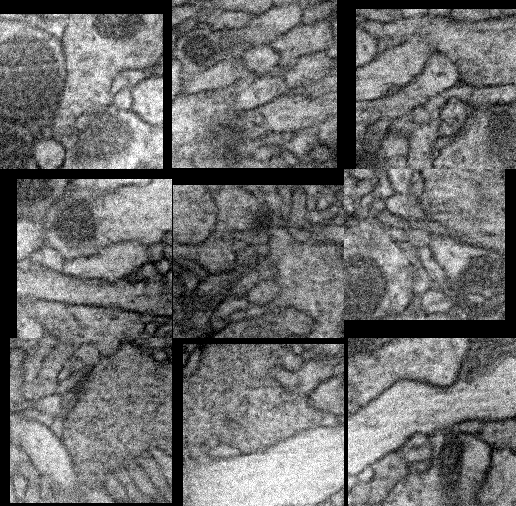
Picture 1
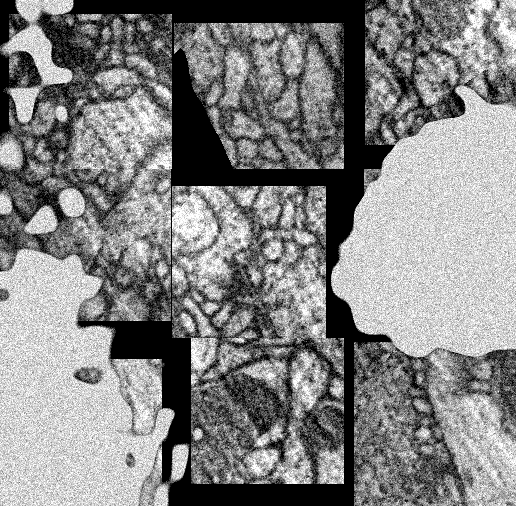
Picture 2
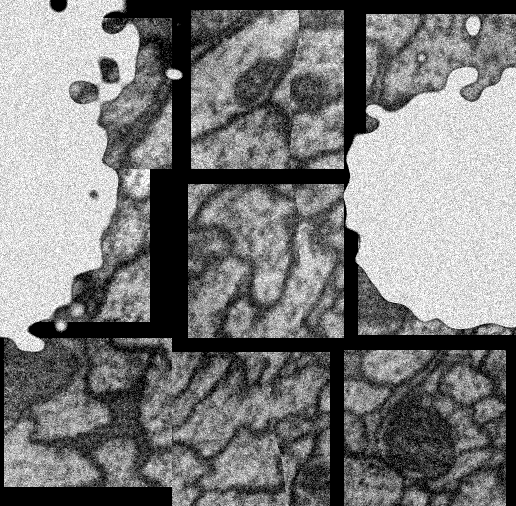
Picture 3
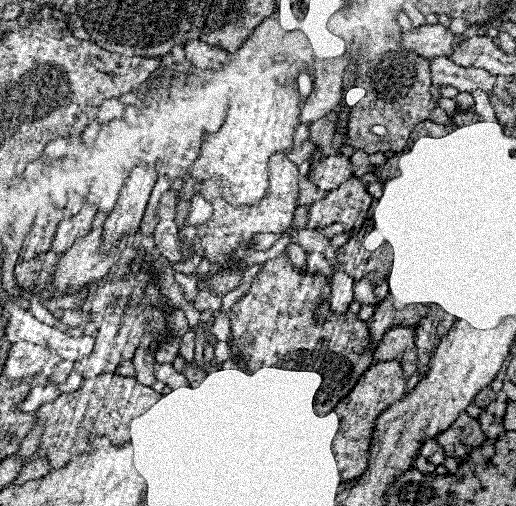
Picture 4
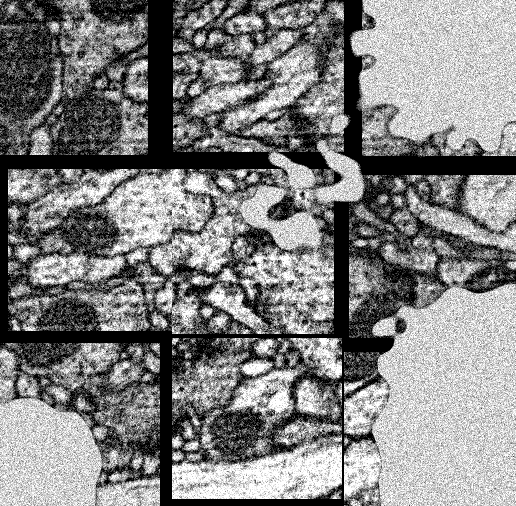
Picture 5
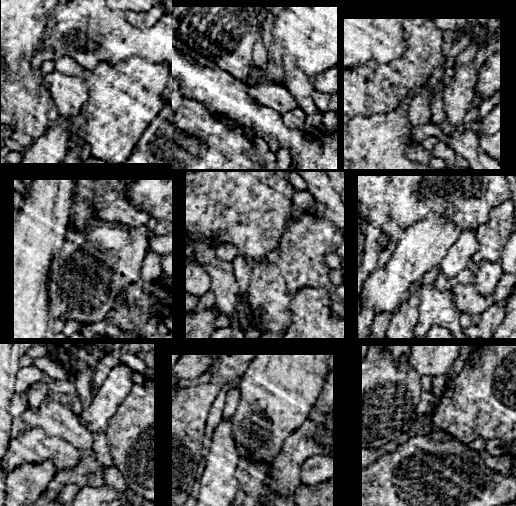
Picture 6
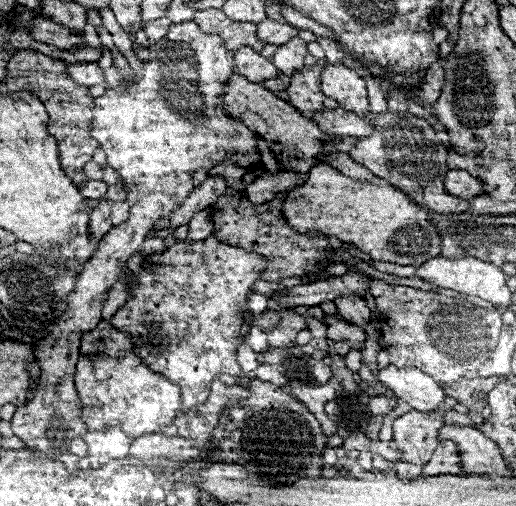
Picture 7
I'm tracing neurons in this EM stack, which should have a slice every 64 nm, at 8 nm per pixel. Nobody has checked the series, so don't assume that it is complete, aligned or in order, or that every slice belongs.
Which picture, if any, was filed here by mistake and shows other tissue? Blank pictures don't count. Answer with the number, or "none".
3

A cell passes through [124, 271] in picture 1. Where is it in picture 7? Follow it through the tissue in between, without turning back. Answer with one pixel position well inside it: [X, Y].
[471, 276]

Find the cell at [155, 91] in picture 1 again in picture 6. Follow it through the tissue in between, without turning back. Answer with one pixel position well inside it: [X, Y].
[436, 355]

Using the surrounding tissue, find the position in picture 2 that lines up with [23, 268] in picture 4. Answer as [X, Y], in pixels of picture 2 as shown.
[278, 106]

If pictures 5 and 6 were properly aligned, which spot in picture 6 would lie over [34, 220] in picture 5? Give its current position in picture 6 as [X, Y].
[267, 501]

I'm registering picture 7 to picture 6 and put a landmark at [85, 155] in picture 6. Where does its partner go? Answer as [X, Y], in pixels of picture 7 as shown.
[170, 428]

